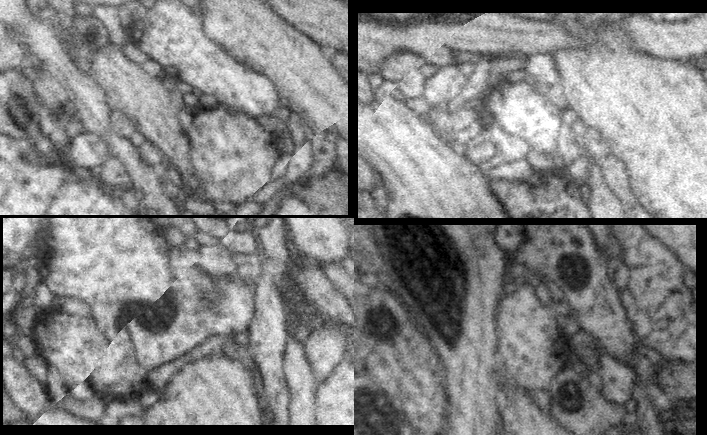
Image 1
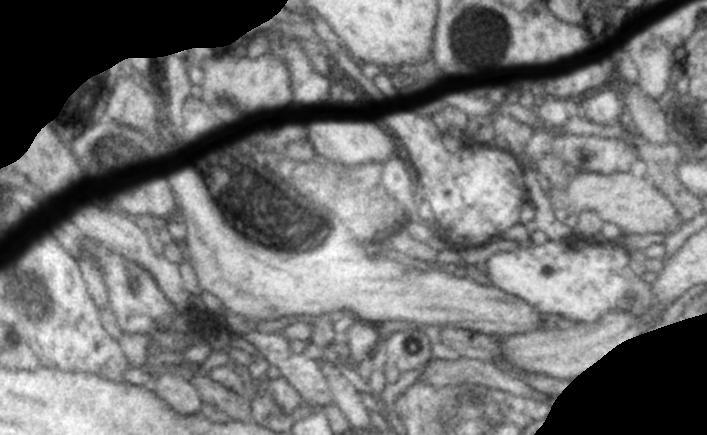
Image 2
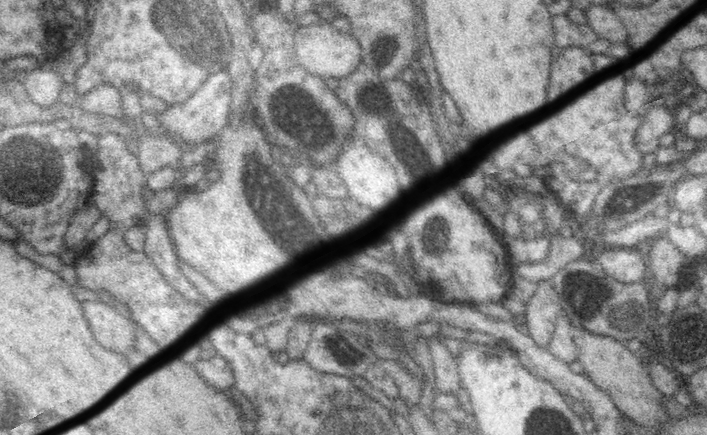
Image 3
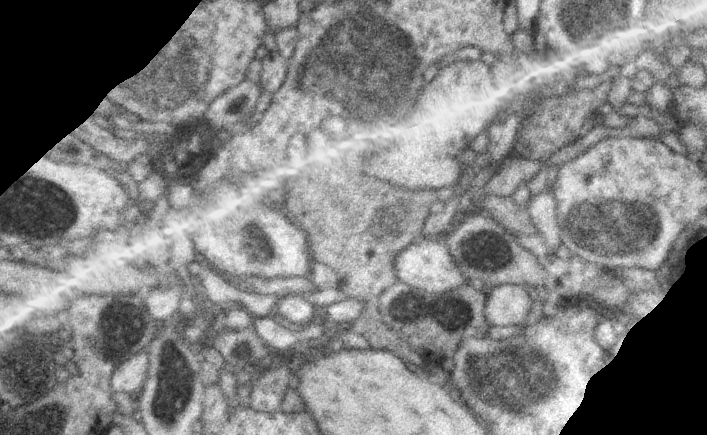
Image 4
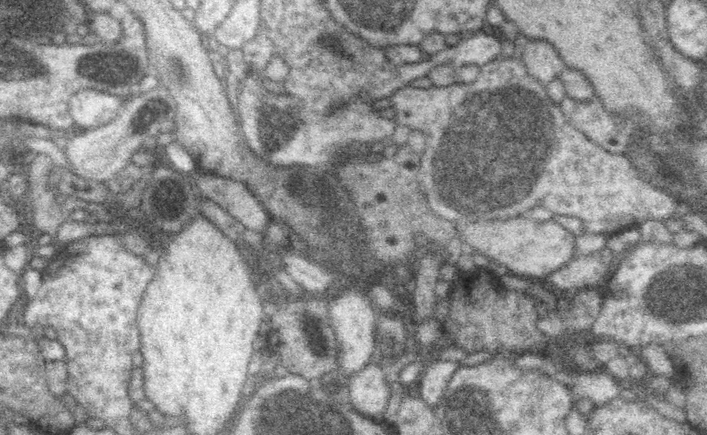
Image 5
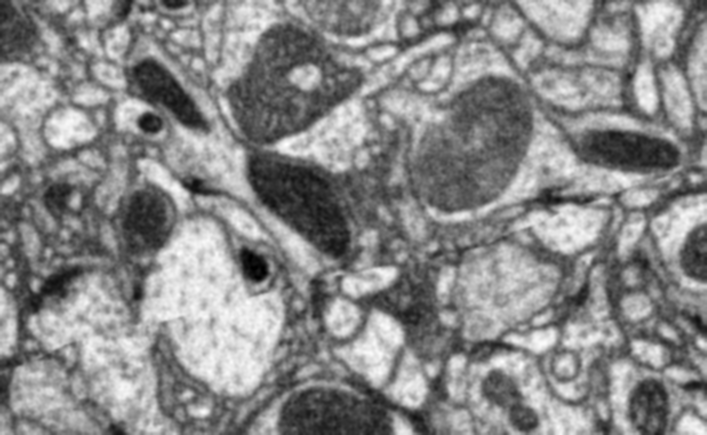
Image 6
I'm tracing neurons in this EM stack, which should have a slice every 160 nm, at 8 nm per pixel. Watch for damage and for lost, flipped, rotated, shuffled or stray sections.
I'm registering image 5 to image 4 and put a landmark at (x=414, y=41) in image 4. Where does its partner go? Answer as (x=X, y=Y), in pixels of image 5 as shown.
(x=541, y=176)

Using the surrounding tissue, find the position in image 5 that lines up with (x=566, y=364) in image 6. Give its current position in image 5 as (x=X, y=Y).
(x=540, y=383)

